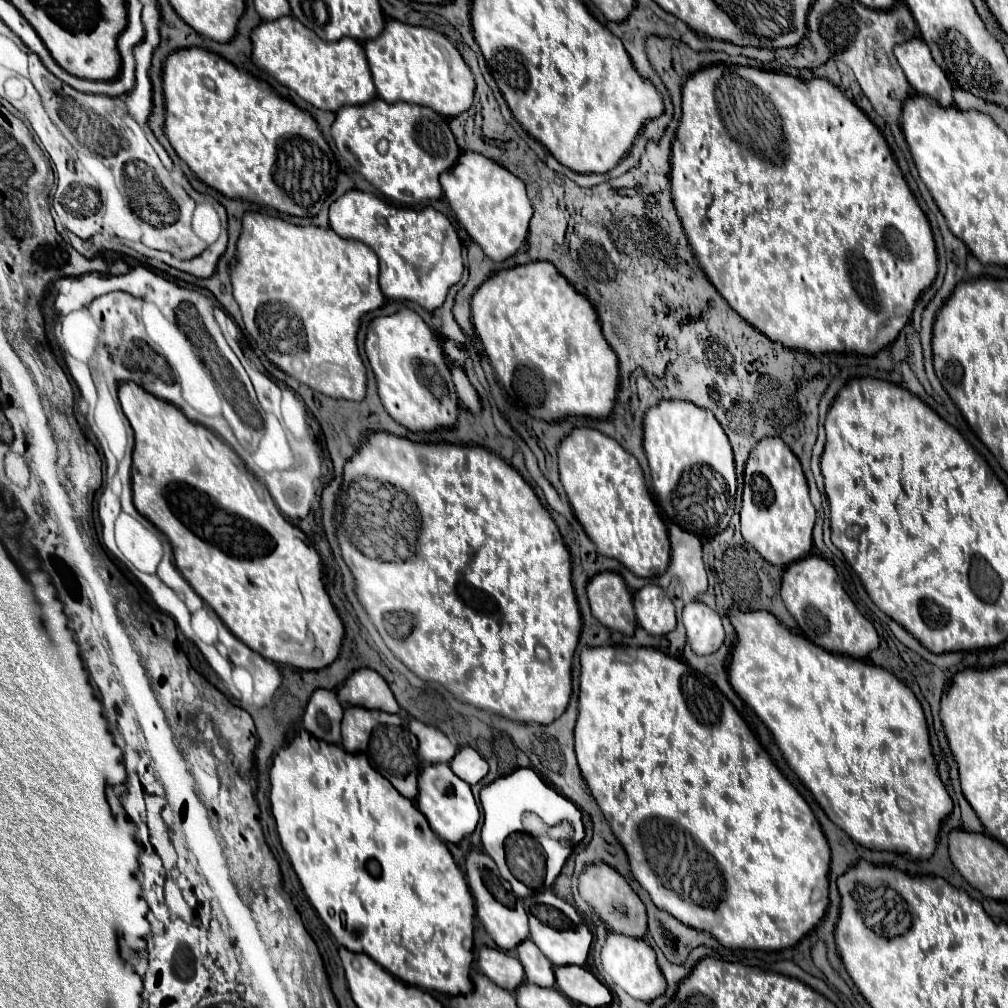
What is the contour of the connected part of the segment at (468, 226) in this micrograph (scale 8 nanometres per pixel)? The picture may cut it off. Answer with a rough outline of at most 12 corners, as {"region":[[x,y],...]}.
{"region":[[480,153],[440,175],[460,225],[490,259],[524,245],[524,183]]}

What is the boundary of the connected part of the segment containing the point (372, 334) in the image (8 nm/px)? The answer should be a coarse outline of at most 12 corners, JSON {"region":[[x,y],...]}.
{"region":[[412,309],[376,317],[366,355],[410,431],[452,427],[458,395]]}

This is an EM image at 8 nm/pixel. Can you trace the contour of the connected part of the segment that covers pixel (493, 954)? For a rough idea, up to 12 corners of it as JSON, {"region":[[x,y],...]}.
{"region":[[482,947],[478,969],[506,991],[526,979],[522,963],[504,951]]}

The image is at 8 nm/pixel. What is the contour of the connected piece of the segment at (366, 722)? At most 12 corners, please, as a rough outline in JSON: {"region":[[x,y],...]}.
{"region":[[354,705],[344,711],[342,747],[368,751],[376,711]]}

